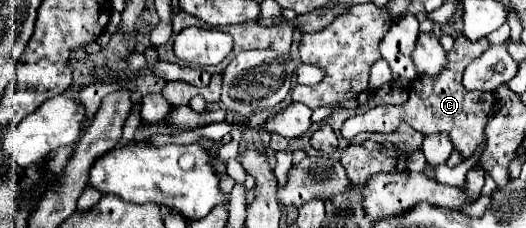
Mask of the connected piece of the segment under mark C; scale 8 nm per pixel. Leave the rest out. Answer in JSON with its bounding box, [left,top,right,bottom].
[342,35,494,157]

